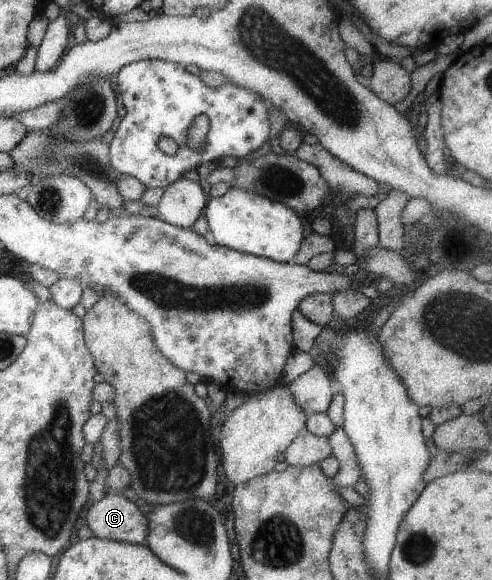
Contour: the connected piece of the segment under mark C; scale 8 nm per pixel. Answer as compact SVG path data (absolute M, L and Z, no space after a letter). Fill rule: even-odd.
M105 493L99 501L93 501L88 507L85 516L86 525L98 538L143 545L146 539L148 516L143 515L138 509L139 506L120 493Z

